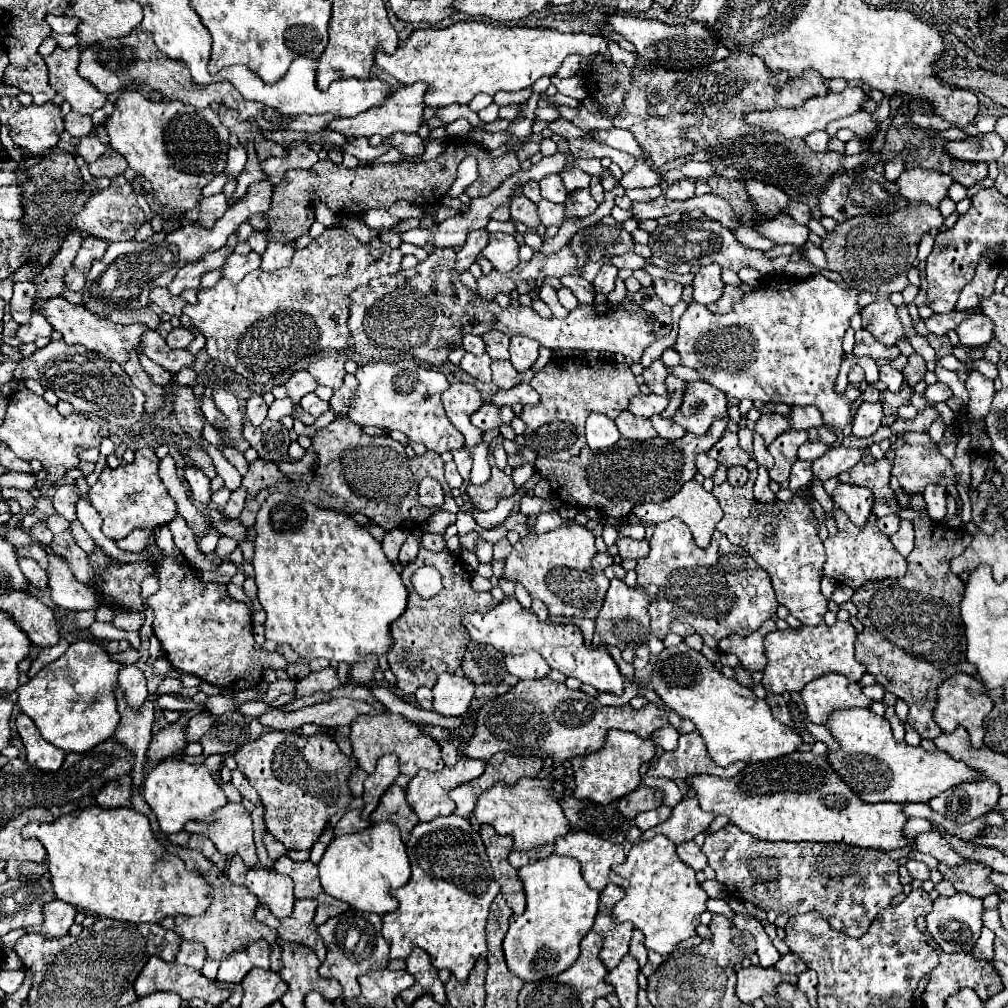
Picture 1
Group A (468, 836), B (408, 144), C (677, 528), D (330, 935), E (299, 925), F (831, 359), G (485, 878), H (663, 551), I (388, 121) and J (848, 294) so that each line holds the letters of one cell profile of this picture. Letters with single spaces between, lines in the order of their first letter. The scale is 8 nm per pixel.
A G
B
C H
D
E
F J
I

